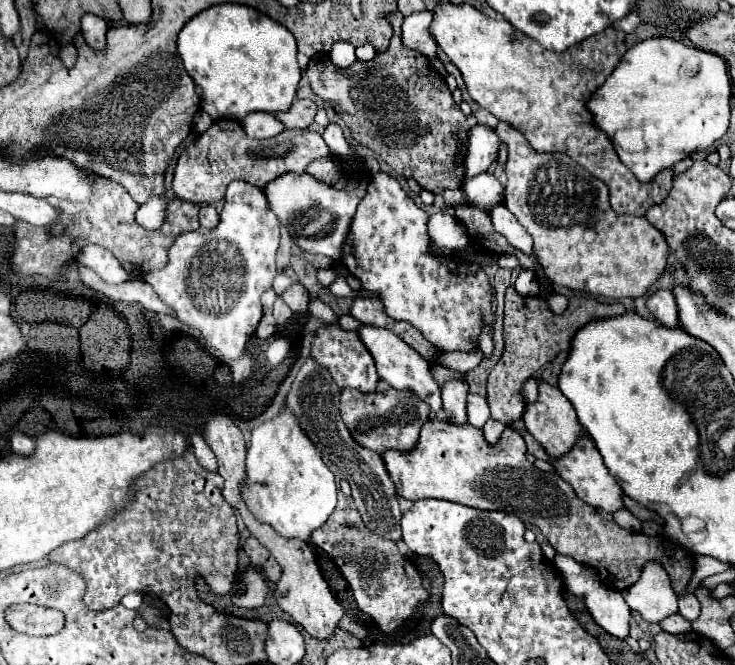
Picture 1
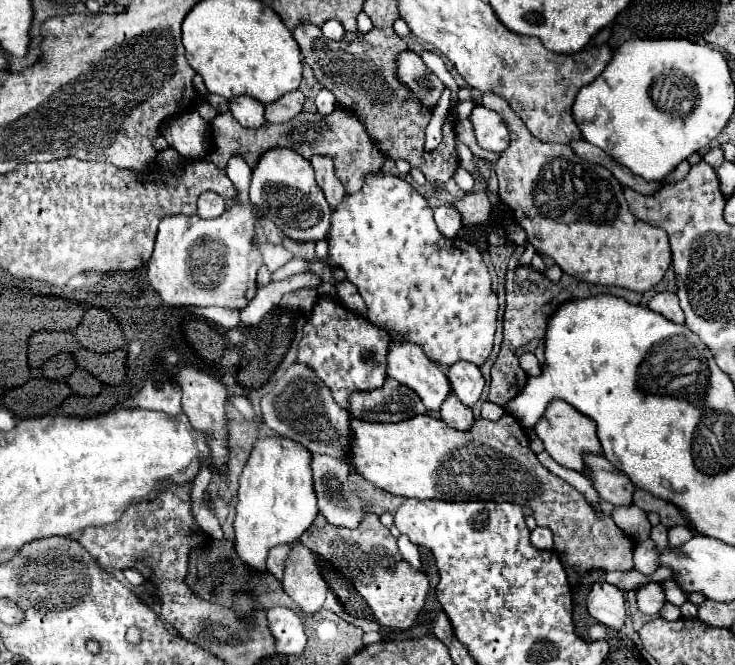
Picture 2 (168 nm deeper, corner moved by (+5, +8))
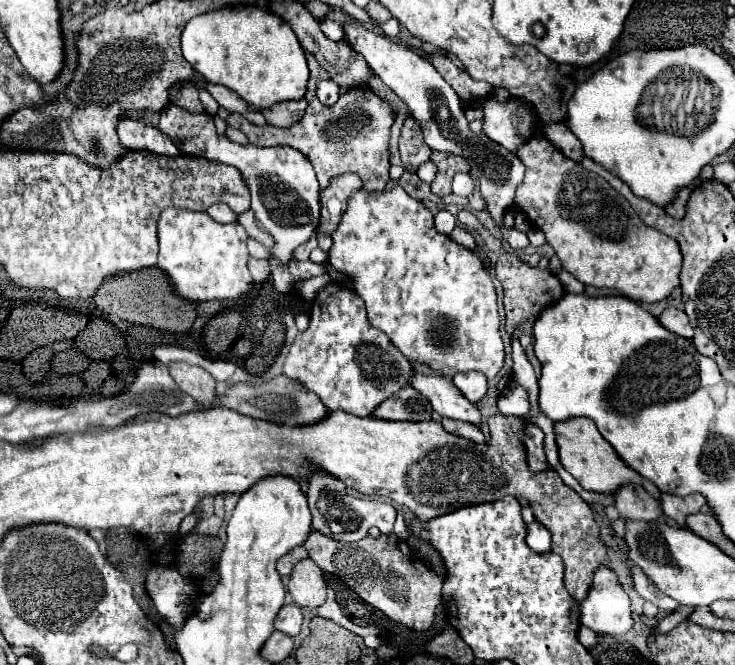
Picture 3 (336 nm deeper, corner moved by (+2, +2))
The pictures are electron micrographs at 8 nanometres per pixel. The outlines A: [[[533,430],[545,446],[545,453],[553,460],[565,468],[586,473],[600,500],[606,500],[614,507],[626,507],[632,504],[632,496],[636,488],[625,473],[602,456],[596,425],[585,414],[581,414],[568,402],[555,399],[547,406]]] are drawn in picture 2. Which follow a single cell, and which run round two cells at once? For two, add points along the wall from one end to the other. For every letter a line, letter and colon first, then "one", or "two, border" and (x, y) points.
A: two, border (601, 454), (584, 452), (581, 455), (584, 472)

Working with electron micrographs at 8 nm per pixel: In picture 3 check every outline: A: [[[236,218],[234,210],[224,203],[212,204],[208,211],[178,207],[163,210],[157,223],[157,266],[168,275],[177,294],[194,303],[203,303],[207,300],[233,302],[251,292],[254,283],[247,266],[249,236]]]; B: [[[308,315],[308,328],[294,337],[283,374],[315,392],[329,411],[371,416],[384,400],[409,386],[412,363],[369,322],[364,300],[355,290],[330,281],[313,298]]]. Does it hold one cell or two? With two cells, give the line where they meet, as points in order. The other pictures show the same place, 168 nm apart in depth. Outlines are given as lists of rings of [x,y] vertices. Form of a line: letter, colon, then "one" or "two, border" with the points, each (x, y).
A: two, border (207, 211), (215, 221), (222, 223), (236, 222)
B: one

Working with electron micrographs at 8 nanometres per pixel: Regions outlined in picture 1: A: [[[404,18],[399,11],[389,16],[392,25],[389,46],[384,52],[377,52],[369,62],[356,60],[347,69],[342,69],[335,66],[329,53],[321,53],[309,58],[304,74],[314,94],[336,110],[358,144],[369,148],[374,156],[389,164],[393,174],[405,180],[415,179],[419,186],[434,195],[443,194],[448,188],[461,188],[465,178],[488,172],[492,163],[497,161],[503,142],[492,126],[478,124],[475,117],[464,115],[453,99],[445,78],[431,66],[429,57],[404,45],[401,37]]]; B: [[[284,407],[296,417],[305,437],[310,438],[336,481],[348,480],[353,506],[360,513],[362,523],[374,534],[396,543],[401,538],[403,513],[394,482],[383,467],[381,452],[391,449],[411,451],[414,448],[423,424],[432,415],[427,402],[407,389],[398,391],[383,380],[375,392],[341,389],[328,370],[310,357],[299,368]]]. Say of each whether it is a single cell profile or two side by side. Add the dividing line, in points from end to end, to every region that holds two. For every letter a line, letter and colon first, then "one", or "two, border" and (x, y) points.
A: two, border (477, 123), (467, 132), (466, 153), (464, 156), (465, 177)
B: two, border (341, 389), (338, 409), (345, 426), (361, 445), (377, 450), (380, 453)

